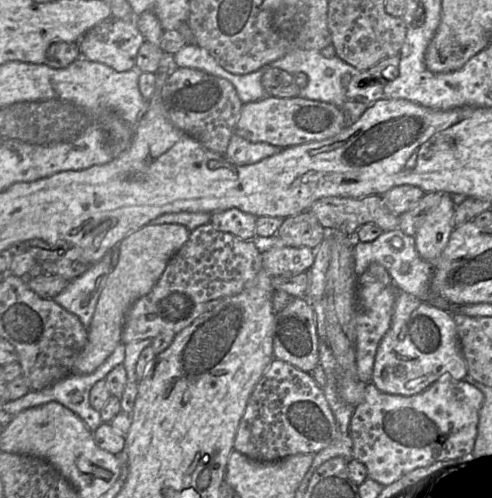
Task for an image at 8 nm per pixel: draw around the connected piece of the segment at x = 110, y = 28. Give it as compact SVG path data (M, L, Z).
M110 16L82 36L80 56L125 72L135 68L138 50L144 41L135 18L122 20Z

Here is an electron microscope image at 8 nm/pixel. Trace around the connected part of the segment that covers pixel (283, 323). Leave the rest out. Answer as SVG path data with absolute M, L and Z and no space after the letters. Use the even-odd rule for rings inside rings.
M294 297L282 311L275 313L273 354L304 372L312 372L319 364L319 340L311 302L305 297Z

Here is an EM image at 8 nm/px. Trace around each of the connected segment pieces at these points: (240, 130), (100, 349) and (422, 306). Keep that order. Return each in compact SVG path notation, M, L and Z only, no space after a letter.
M301 97L265 98L243 104L235 127L235 133L250 142L264 142L281 148L320 141L343 131L349 122L335 105Z
M148 224L129 234L119 244L117 265L107 277L87 329L87 343L74 361L70 374L94 372L121 343L126 314L132 304L151 291L163 274L169 260L187 242L190 232L181 224Z
M397 291L391 326L376 351L370 383L380 392L410 397L423 392L443 376L464 381L467 375L467 364L450 310L438 309Z

